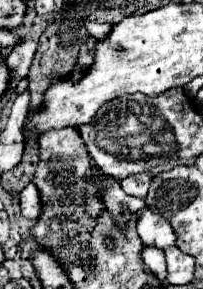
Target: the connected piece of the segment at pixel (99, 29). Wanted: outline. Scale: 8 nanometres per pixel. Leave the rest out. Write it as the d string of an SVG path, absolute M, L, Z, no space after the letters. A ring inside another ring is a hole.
M84 19L83 22L86 29L88 29L88 33L90 33L92 37L96 37L96 39L104 39L104 37L110 33L110 29L112 29L110 23L95 23L87 19Z

